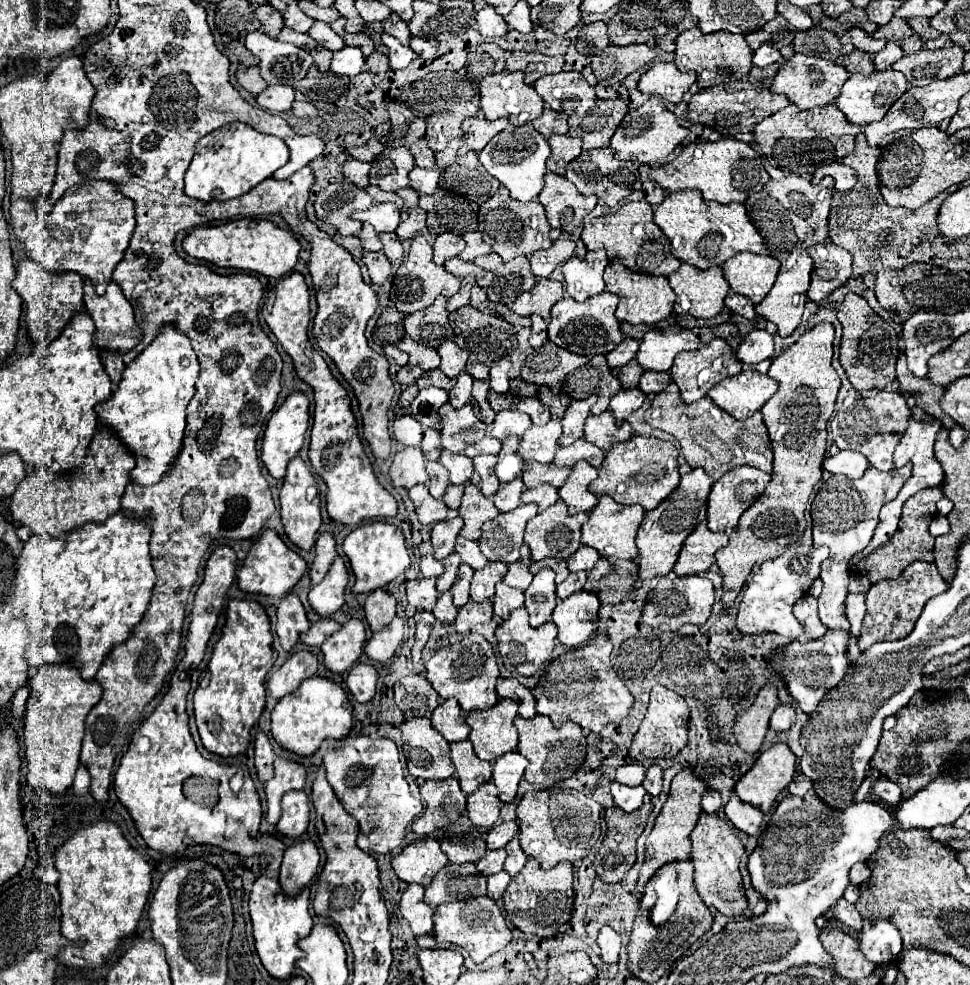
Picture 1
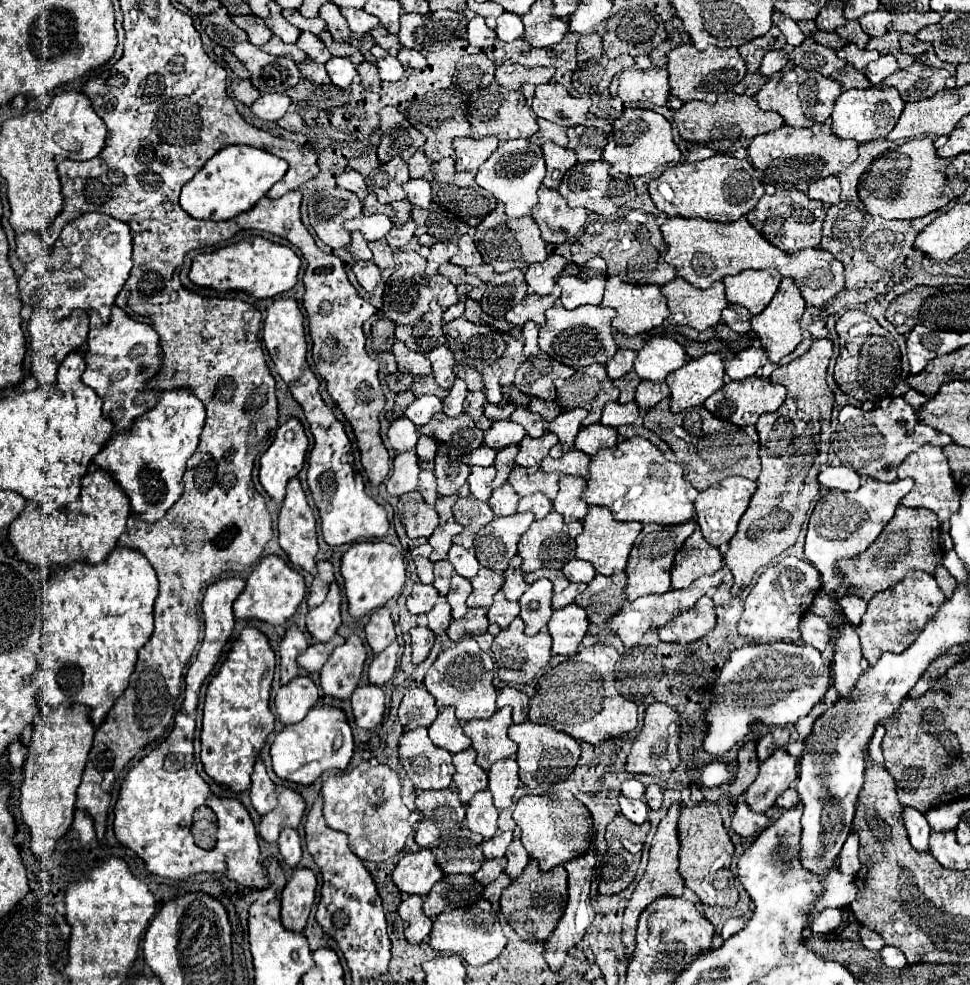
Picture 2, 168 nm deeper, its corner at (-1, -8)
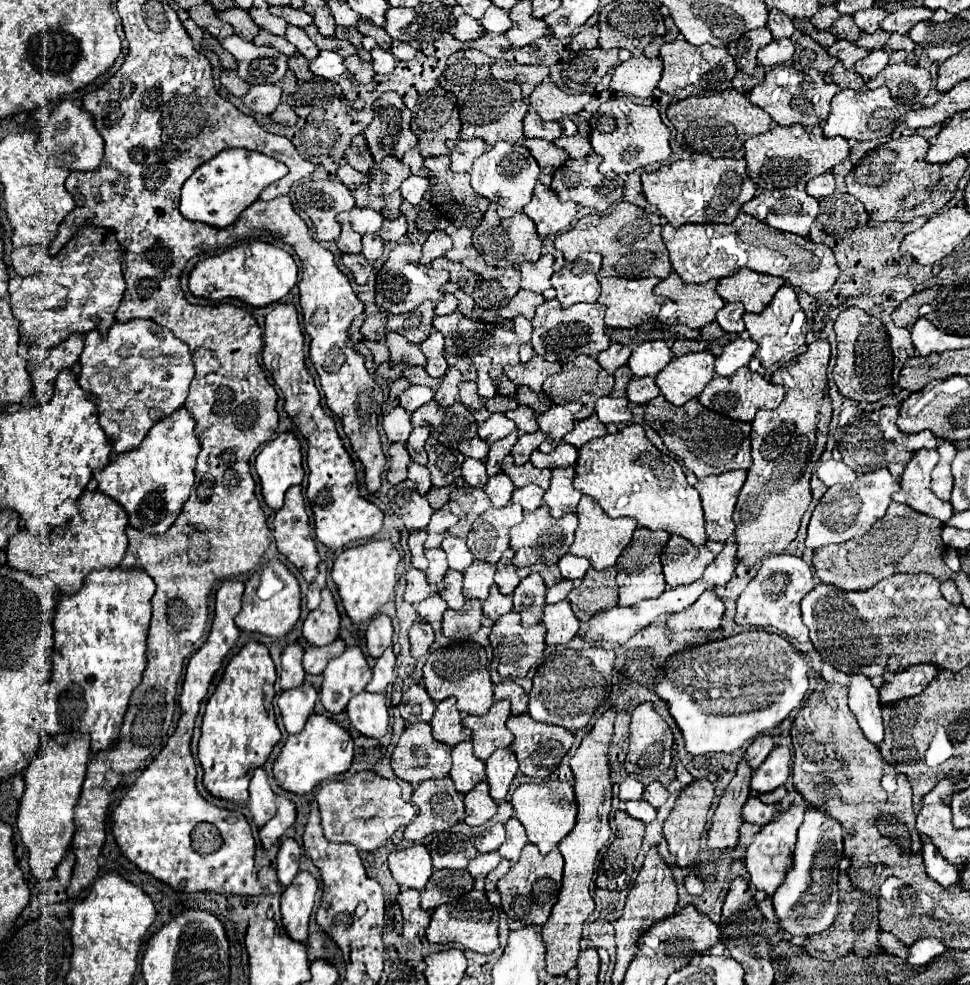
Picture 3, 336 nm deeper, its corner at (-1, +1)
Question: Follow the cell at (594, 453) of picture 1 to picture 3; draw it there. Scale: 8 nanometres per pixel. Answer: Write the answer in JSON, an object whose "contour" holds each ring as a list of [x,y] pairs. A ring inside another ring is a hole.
{"contour":[[[561,442],[551,454],[543,454],[543,452],[533,452],[531,456],[531,462],[537,466],[537,468],[567,468],[567,466],[573,466],[577,462],[577,448],[573,444],[567,444],[567,442]]]}

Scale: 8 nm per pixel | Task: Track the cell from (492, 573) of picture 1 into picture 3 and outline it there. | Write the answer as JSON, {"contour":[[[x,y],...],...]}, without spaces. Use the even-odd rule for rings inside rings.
{"contour":[[[473,560],[473,564],[463,572],[465,574],[465,584],[463,584],[463,594],[465,598],[479,598],[485,600],[489,594],[489,588],[495,584],[495,566],[485,564],[481,560]]]}

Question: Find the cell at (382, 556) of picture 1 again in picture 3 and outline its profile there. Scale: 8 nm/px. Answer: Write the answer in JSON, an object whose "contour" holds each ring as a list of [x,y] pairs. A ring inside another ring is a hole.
{"contour":[[[371,538],[365,544],[345,548],[331,570],[331,578],[339,588],[339,596],[343,600],[347,616],[359,624],[369,620],[373,614],[379,612],[379,608],[391,598],[397,584],[397,566],[401,562],[399,552],[389,540],[377,540]]]}

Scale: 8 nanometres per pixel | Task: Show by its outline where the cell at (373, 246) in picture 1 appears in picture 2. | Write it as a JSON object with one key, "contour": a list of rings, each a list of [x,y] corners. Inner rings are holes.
{"contour":[[[353,231],[351,233],[351,243],[345,247],[351,255],[353,255],[353,259],[363,259],[363,261],[371,261],[373,259],[373,253],[371,253],[371,249],[367,247],[367,241],[361,237],[361,233],[357,233],[357,231]]]}

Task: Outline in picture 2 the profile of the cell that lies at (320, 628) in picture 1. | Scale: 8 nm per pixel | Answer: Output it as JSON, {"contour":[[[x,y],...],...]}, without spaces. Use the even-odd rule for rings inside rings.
{"contour":[[[335,635],[329,643],[315,643],[315,645],[307,647],[307,651],[301,653],[301,657],[297,661],[309,673],[319,673],[321,667],[325,665],[325,661],[329,659],[329,653],[333,653],[333,649],[337,645],[343,645],[343,643],[345,643],[345,639],[339,637],[339,635]]]}

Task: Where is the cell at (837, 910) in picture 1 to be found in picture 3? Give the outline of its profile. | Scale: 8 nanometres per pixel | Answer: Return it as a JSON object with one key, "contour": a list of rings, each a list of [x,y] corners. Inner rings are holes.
{"contour":[[[879,932],[879,944],[881,944],[881,948],[887,952],[887,954],[895,954],[895,956],[899,956],[899,958],[905,958],[905,952],[907,952],[907,948],[891,934],[891,932]]]}

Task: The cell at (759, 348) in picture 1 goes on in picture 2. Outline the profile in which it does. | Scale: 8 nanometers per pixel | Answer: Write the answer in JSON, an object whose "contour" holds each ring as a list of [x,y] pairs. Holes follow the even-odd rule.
{"contour":[[[749,347],[749,349],[737,353],[735,359],[725,365],[725,375],[729,379],[737,379],[737,381],[747,379],[747,377],[755,375],[757,369],[763,367],[765,361],[767,361],[767,355],[765,355],[765,351],[761,347],[759,349]]]}

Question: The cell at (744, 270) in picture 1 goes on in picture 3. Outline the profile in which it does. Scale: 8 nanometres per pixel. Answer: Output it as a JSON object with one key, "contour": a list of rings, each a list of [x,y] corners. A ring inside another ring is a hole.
{"contour":[[[741,268],[721,278],[717,292],[727,302],[743,302],[747,312],[761,312],[769,304],[769,274]]]}

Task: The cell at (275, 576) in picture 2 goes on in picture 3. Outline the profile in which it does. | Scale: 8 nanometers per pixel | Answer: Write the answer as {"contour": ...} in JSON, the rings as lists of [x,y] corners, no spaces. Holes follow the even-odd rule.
{"contour":[[[269,560],[267,566],[273,568],[275,574],[279,574],[281,582],[285,584],[285,588],[275,594],[273,598],[269,600],[259,600],[257,598],[257,586],[259,586],[259,576],[261,576],[261,570],[253,572],[249,576],[249,580],[245,582],[245,592],[243,592],[243,608],[241,612],[235,616],[235,624],[241,628],[241,630],[247,630],[247,632],[261,632],[261,634],[267,634],[267,636],[273,636],[273,638],[283,638],[293,626],[295,622],[299,620],[299,614],[301,614],[301,590],[299,590],[299,582],[297,578],[289,572],[289,568],[281,562],[281,560]]]}

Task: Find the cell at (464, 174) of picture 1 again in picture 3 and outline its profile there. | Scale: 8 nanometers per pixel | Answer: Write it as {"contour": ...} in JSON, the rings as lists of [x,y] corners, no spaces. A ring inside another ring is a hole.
{"contour":[[[435,156],[435,158],[425,158],[425,166],[431,170],[429,174],[429,190],[425,192],[425,200],[431,202],[433,206],[437,206],[441,210],[441,214],[453,224],[453,226],[469,226],[469,228],[477,228],[487,206],[489,200],[475,196],[471,182],[469,182],[469,174],[461,172],[455,174],[449,168],[449,156]]]}

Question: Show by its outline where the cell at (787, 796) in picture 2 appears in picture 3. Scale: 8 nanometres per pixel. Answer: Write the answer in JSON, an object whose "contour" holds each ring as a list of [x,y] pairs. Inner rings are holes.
{"contour":[[[779,786],[777,790],[767,792],[767,794],[761,794],[759,798],[761,798],[763,802],[767,802],[767,804],[779,804],[785,796],[787,796],[787,788],[785,788],[785,786]]]}

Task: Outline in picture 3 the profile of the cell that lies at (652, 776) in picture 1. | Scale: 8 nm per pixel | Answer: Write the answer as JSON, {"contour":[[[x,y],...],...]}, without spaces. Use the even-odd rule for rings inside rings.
{"contour":[[[657,780],[651,782],[651,784],[645,788],[645,792],[643,792],[643,798],[645,798],[653,808],[663,806],[665,800],[667,800],[667,796],[669,796],[667,788],[665,788],[661,782],[657,782]]]}

